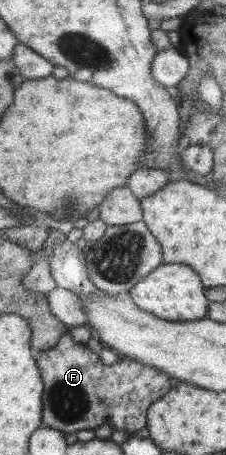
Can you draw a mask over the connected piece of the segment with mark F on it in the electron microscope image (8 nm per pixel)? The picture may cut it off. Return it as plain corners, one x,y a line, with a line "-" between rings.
69,330
62,332
58,342
50,350
33,353
43,383
41,424
68,435
78,430
94,430
101,424
108,424
112,430
134,434
147,423
146,413
150,404
165,396
170,388
168,375
151,366
128,357
118,357
112,365
104,365
96,353
83,343
77,343

